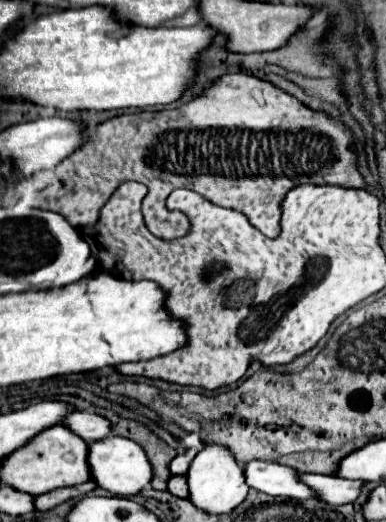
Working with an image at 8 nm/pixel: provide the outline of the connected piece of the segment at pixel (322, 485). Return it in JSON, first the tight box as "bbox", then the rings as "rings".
{"bbox":[300,475,362,505],"rings":[[[300,475],[300,481],[304,481],[310,489],[316,489],[316,499],[326,505],[344,505],[356,501],[362,483],[360,481],[348,481],[334,475]]]}

